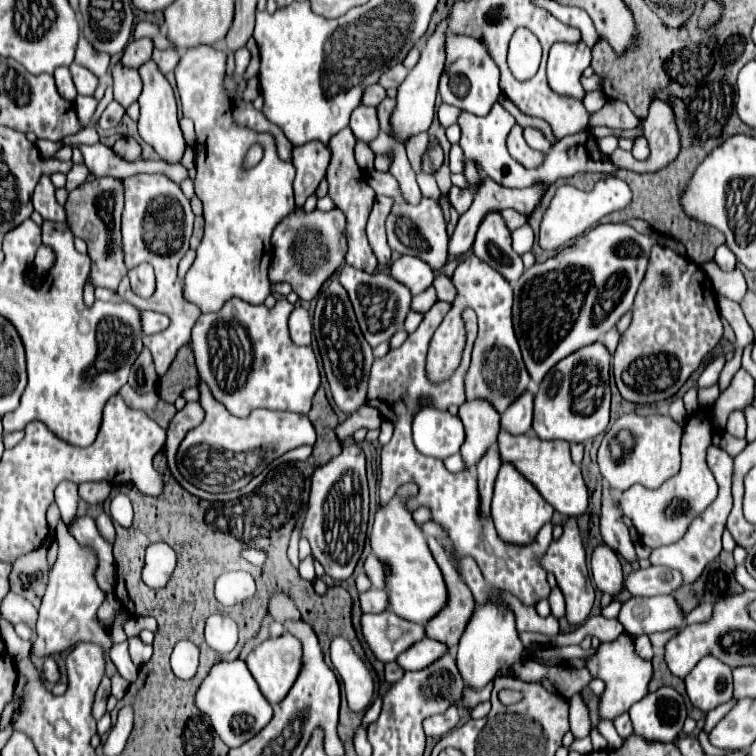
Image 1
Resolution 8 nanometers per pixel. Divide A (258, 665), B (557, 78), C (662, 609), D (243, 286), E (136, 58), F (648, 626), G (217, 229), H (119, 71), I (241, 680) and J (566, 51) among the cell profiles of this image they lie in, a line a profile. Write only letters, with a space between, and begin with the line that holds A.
A
B J
C F
D G
E
H
I

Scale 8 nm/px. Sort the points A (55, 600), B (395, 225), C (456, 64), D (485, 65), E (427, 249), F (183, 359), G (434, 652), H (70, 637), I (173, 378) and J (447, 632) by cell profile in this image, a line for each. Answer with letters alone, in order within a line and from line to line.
A H
B E
C D
F I
G
J

